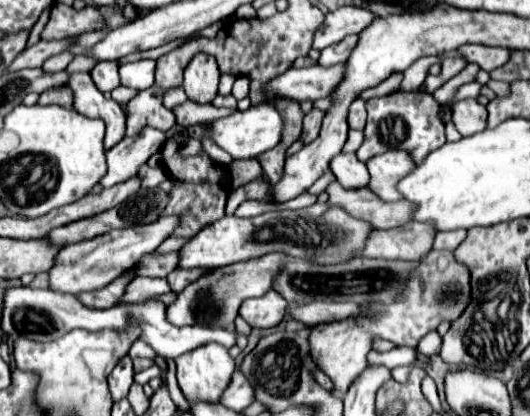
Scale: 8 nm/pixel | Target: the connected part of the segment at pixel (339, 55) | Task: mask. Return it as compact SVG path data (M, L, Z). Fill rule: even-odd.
M348 35L346 39L342 39L342 41L326 47L326 49L322 49L322 51L320 51L318 65L322 65L322 67L332 67L332 65L336 65L336 63L346 61L346 59L348 59L348 53L354 49L356 41L358 41L356 35Z

